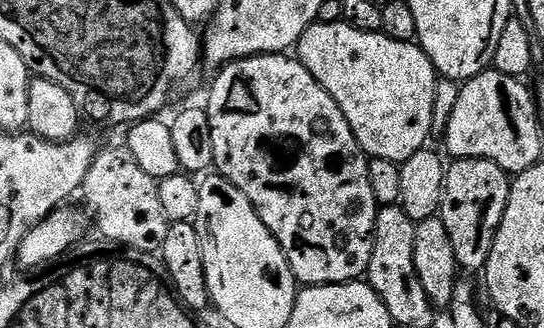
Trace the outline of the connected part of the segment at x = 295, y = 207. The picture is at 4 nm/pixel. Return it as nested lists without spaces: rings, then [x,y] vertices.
[[[262,53],[259,57],[246,57],[240,61],[229,61],[218,70],[215,82],[211,85],[211,94],[207,97],[205,108],[209,115],[209,128],[213,134],[213,159],[214,168],[218,176],[225,178],[237,191],[249,199],[249,203],[257,211],[257,215],[265,223],[265,227],[277,239],[289,267],[293,271],[296,282],[300,286],[313,285],[344,285],[347,281],[360,280],[366,274],[371,262],[371,252],[375,242],[375,220],[381,206],[375,201],[373,187],[369,187],[369,160],[363,148],[357,143],[341,107],[333,103],[333,95],[309,75],[307,68],[294,56],[287,53]]]

